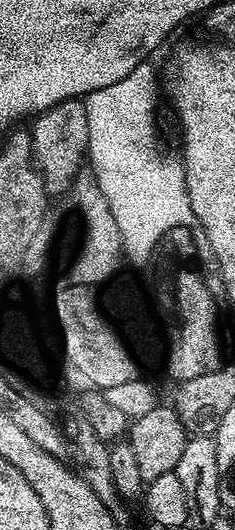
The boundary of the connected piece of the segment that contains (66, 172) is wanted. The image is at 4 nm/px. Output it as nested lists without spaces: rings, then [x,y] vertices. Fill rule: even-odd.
[[[71,98],[54,108],[35,115],[36,122],[30,129],[34,165],[44,178],[44,183],[53,195],[60,194],[76,181],[86,162],[90,128],[86,128],[86,108],[83,101]]]

